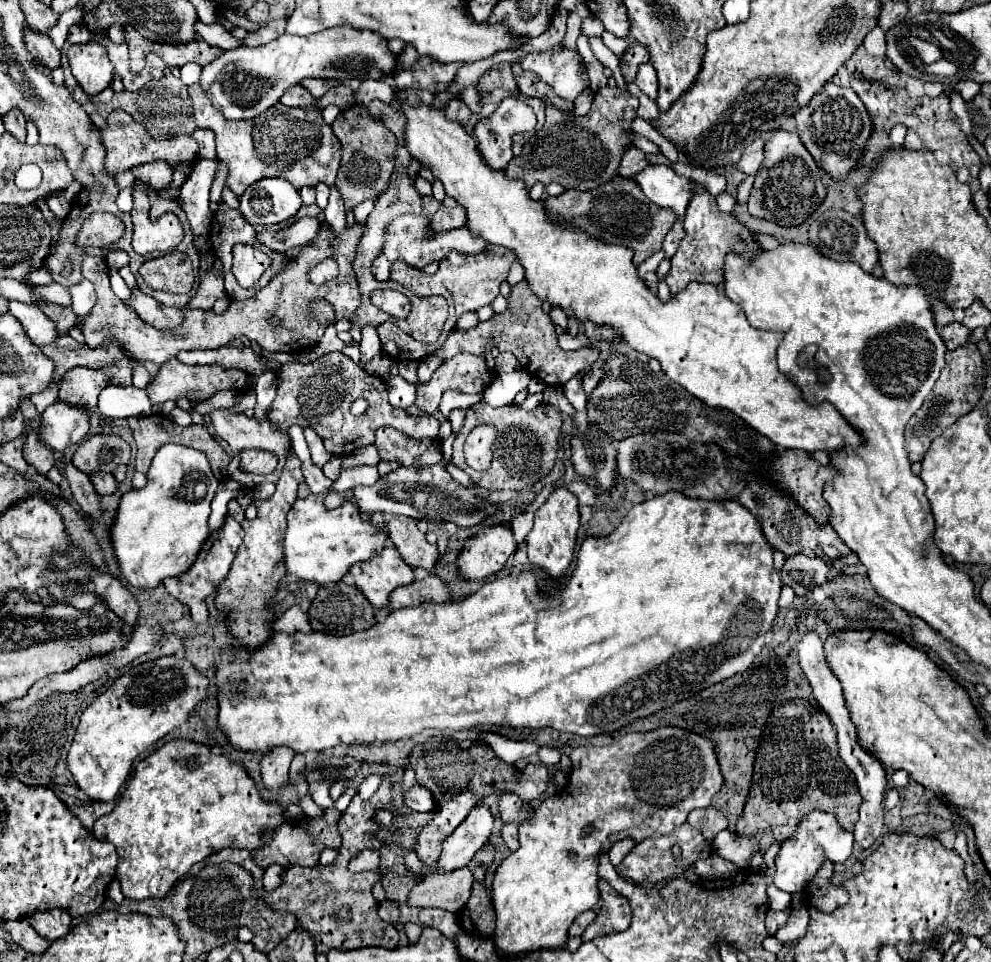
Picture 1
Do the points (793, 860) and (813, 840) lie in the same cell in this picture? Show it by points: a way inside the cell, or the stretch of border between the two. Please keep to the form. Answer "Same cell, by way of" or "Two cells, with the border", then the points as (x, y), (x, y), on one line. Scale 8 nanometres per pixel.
Same cell, by way of (804, 854)

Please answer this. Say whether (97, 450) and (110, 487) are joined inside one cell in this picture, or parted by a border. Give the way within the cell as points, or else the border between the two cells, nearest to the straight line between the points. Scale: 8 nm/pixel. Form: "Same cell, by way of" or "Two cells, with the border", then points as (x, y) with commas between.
Two cells, with the border (90, 476), (94, 475), (95, 473), (98, 473), (99, 471), (114, 474)

